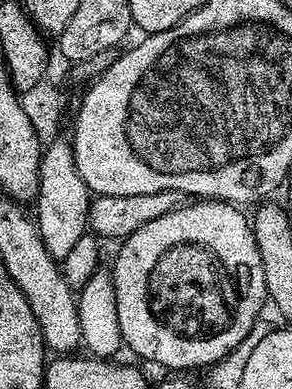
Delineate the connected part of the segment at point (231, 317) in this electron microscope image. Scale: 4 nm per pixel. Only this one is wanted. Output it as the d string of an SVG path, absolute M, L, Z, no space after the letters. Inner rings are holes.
M193 200L190 202L193 202L190 206L182 204L177 209L159 216L159 220L151 220L151 224L143 224L143 228L139 228L139 232L131 232L131 236L118 245L121 247L117 250L117 259L114 260L113 266L111 265L122 343L128 349L130 346L139 357L145 358L146 363L158 362L173 372L189 372L185 370L191 369L192 366L209 368L220 361L251 332L251 326L263 314L261 305L266 305L267 302L265 281L263 280L263 260L259 256L259 248L255 244L250 219L246 215L244 218L237 211L240 209L231 202L219 202L216 200Z

